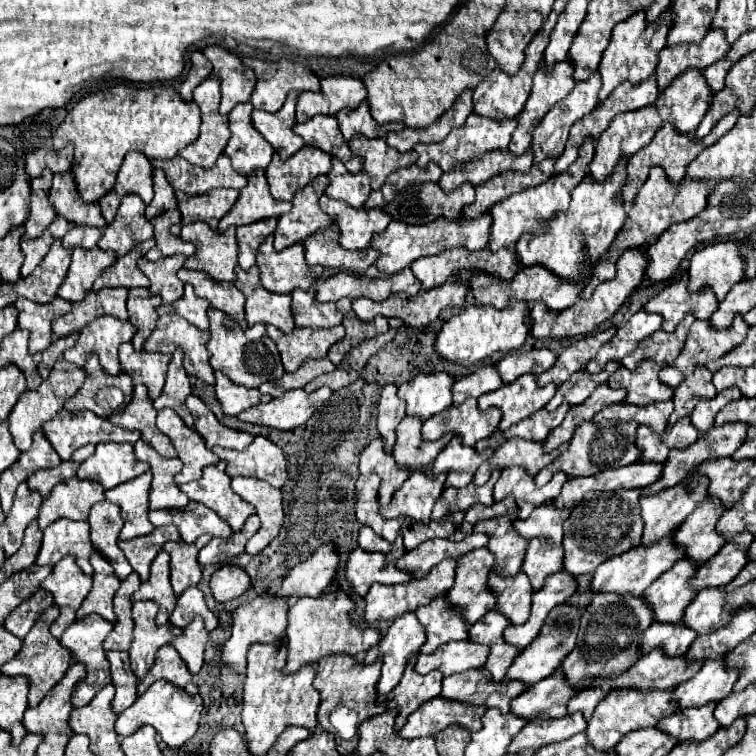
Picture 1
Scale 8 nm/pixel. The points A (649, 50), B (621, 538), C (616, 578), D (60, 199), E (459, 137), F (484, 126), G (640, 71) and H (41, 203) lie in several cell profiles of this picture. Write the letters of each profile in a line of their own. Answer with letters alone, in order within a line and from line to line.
A G
B
C
D
E F
H

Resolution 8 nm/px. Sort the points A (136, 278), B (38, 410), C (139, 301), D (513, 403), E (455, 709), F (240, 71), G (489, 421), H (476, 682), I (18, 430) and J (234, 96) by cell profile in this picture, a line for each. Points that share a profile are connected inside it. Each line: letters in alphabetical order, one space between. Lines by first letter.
A
B I
C
D
E
F J
G
H

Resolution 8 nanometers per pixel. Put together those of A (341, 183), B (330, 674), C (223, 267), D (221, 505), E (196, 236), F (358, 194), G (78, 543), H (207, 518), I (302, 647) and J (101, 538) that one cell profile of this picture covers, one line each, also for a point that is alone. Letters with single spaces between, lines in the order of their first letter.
A F
B
C E
D
G
H
I
J

